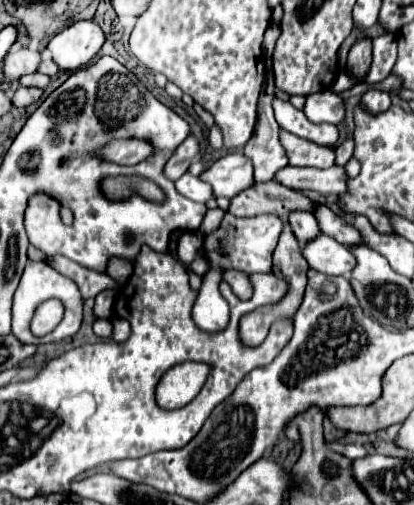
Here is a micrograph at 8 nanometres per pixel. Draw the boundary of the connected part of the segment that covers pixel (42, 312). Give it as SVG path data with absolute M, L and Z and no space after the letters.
M58 299L43 302L36 309L30 328L32 333L41 337L51 332L62 320L64 307Z

